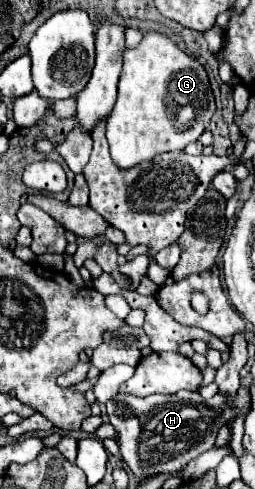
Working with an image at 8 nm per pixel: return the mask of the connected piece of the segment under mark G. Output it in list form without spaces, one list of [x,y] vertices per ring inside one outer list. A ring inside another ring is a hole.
[[[148,32],[138,48],[124,52],[118,100],[108,118],[110,156],[122,170],[152,160],[156,154],[184,150],[208,128],[216,110],[208,74],[190,54],[164,34]]]

